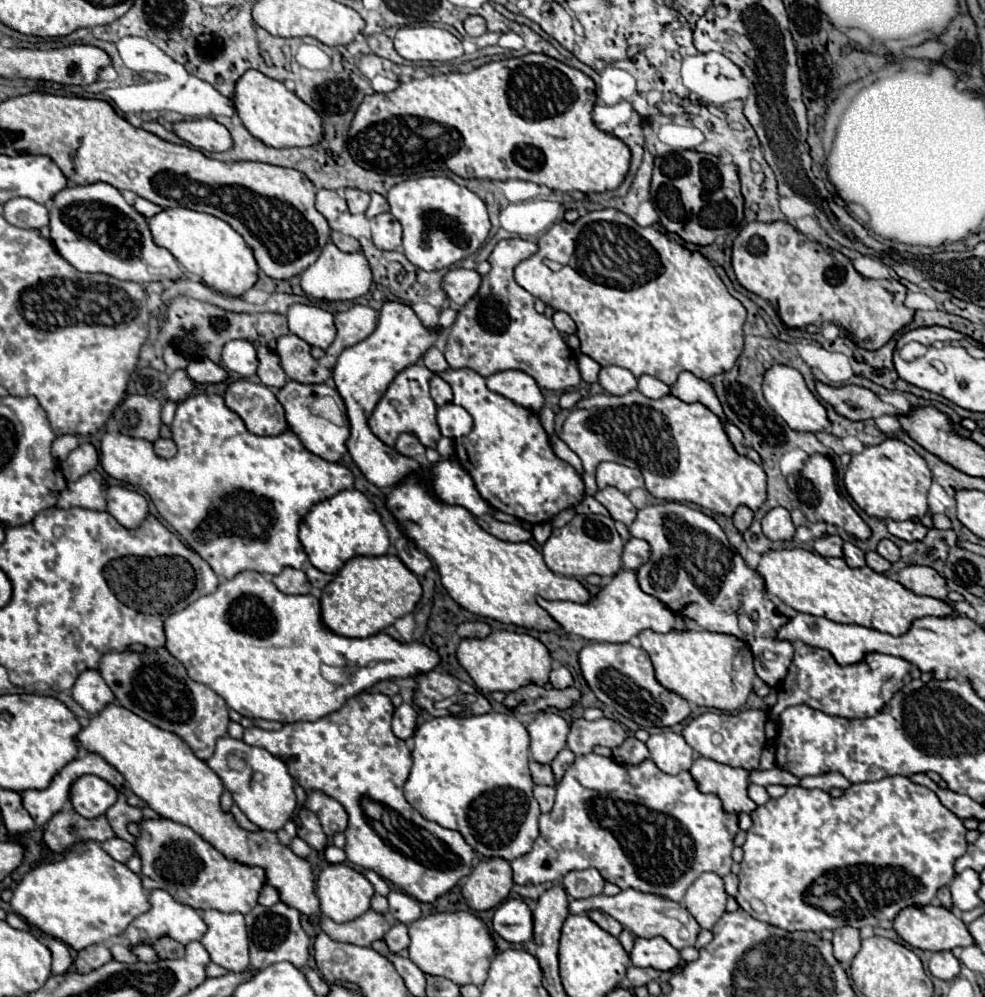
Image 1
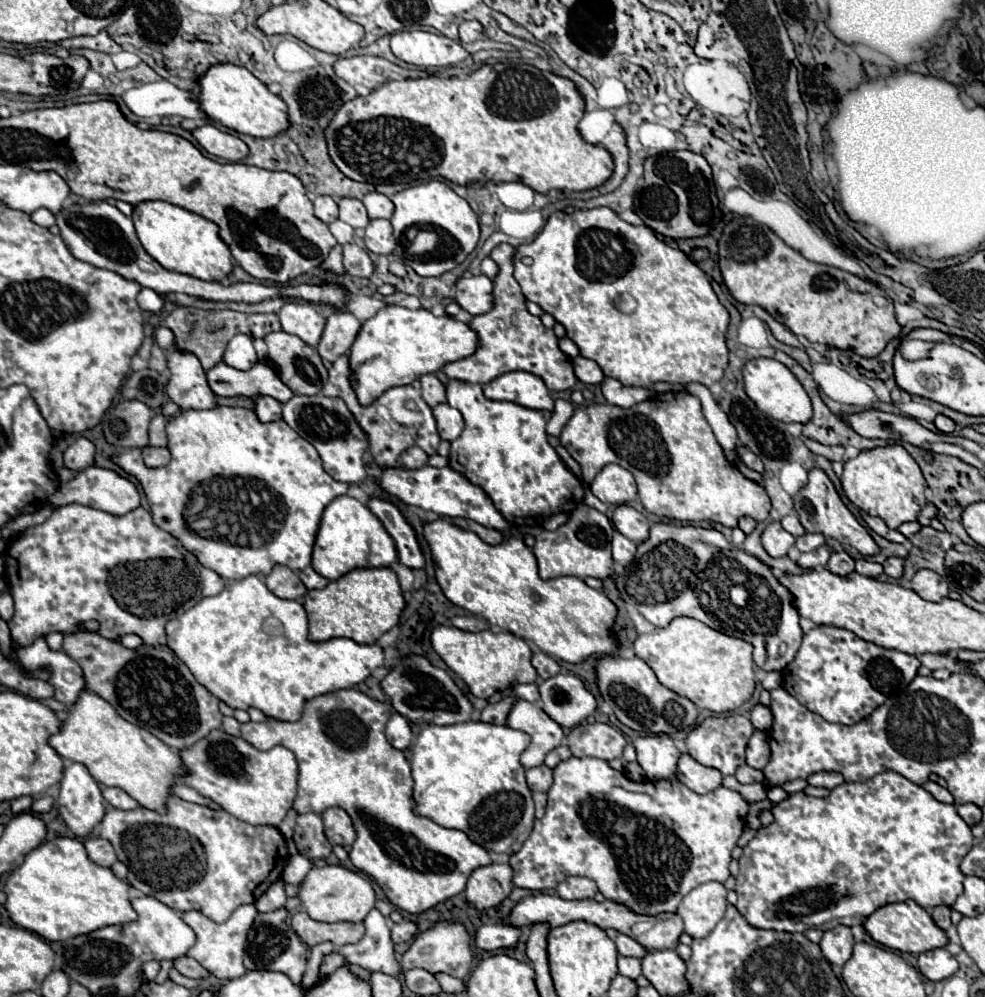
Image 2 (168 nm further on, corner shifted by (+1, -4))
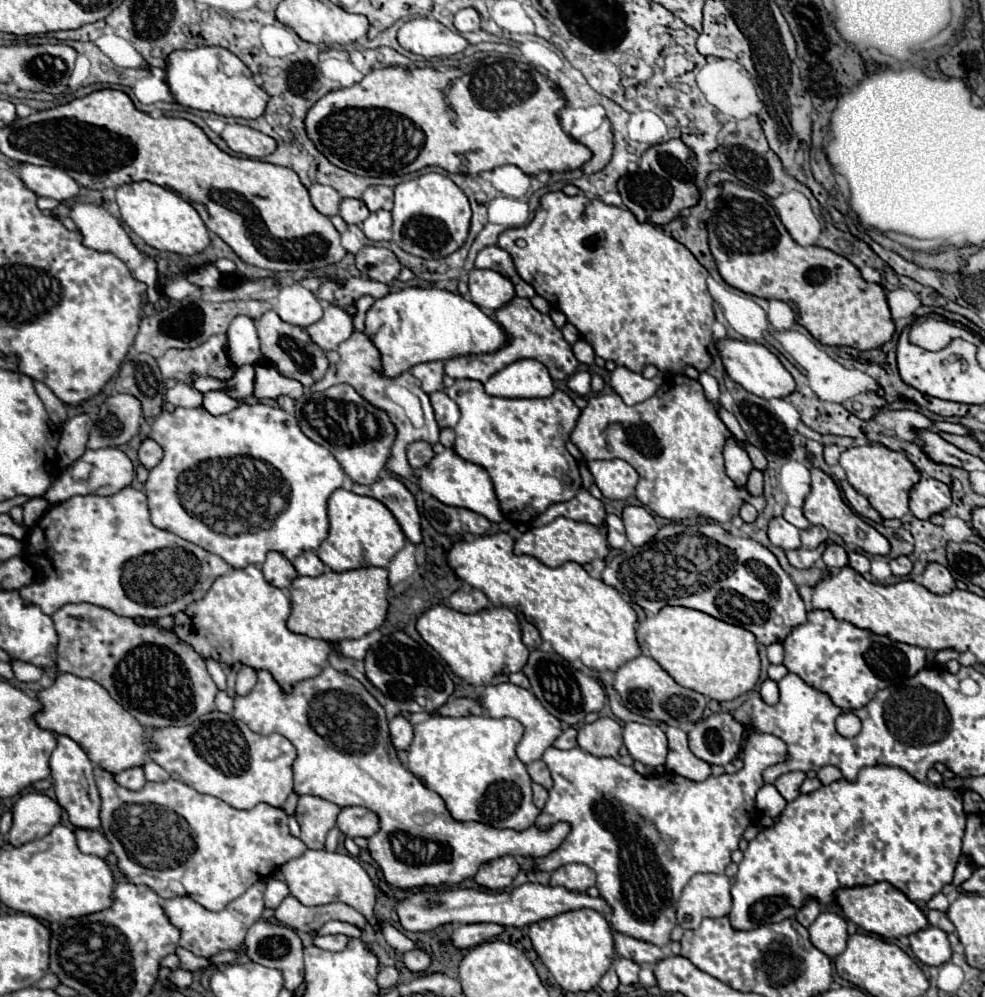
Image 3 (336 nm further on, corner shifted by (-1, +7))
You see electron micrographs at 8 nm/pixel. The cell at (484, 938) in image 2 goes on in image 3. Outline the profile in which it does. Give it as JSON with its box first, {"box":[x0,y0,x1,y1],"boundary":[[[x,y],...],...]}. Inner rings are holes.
{"box":[450,924,504,948],"boundary":[[[464,924],[456,926],[450,940],[456,948],[472,948],[486,940],[492,940],[494,936],[502,934],[504,928],[498,924]]]}

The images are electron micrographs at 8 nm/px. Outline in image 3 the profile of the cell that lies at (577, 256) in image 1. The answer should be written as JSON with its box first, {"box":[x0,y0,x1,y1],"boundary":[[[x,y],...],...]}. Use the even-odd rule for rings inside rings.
{"box":[498,190,714,374],"boundary":[[[556,190],[556,192],[548,192],[540,198],[540,210],[534,214],[534,218],[530,220],[528,226],[522,226],[522,228],[514,228],[514,230],[504,230],[500,236],[498,236],[498,246],[502,250],[506,250],[514,262],[514,268],[518,272],[518,276],[526,282],[526,284],[532,284],[532,288],[536,290],[536,294],[540,294],[542,298],[546,298],[552,306],[556,306],[560,312],[566,314],[568,322],[572,326],[578,328],[582,340],[586,340],[594,352],[604,358],[604,360],[612,360],[616,362],[618,366],[626,366],[634,372],[642,372],[644,366],[652,364],[656,366],[662,374],[666,372],[672,372],[672,374],[680,374],[684,370],[684,366],[694,366],[696,370],[704,372],[710,364],[712,364],[712,356],[708,352],[710,344],[712,344],[712,324],[714,324],[714,300],[706,288],[706,268],[688,252],[686,246],[682,246],[680,242],[676,242],[672,236],[666,236],[664,230],[660,226],[654,226],[654,224],[648,224],[648,222],[638,222],[634,218],[634,214],[626,208],[618,208],[618,206],[608,206],[604,204],[602,200],[598,198],[586,198],[584,194],[576,194],[576,196],[566,196],[564,192]],[[522,238],[526,240],[526,246],[524,248],[518,248],[514,242]]]}

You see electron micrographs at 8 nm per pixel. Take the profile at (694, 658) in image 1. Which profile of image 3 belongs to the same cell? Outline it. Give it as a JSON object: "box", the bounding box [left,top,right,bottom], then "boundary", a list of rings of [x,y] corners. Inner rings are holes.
{"box":[636,606,760,702],"boundary":[[[666,606],[658,614],[648,616],[638,626],[636,634],[638,634],[638,642],[644,650],[644,654],[652,656],[680,686],[700,692],[712,700],[718,700],[718,702],[734,700],[734,698],[750,692],[760,678],[760,656],[758,656],[756,636],[752,632],[746,632],[742,626],[726,624],[710,614],[692,610],[692,608]]]}

